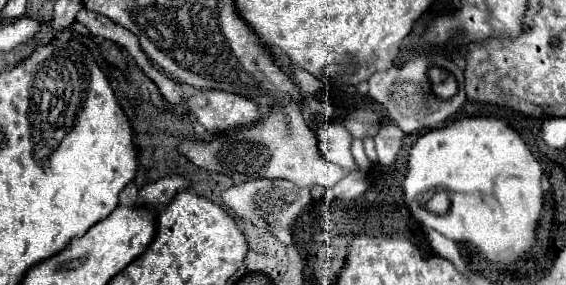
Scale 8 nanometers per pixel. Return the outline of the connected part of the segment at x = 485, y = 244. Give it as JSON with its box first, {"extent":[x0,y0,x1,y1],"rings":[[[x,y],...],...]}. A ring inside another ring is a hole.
{"extent":[403,116,543,264],"rings":[[[464,116],[446,125],[445,128],[429,130],[427,134],[423,134],[423,136],[413,144],[413,148],[411,148],[407,178],[403,180],[403,192],[405,192],[405,204],[407,204],[409,212],[413,214],[413,218],[415,218],[417,222],[421,222],[425,228],[433,228],[433,230],[441,232],[443,236],[447,236],[447,238],[451,238],[451,240],[455,240],[455,242],[471,242],[471,244],[475,244],[475,246],[485,254],[485,258],[491,260],[491,262],[503,262],[503,264],[515,262],[515,260],[517,260],[521,254],[525,254],[525,252],[531,248],[531,244],[535,242],[535,226],[537,226],[537,220],[539,220],[541,210],[543,210],[541,166],[539,166],[539,162],[533,158],[531,150],[525,146],[525,142],[521,140],[521,136],[519,136],[513,128],[509,128],[502,119],[488,116]],[[437,192],[447,192],[447,194],[451,196],[453,206],[457,206],[457,202],[461,202],[461,204],[463,204],[463,212],[461,212],[461,214],[449,212],[449,214],[445,214],[445,216],[431,212],[431,210],[427,208],[427,204],[429,204],[429,200],[431,200]]]}

